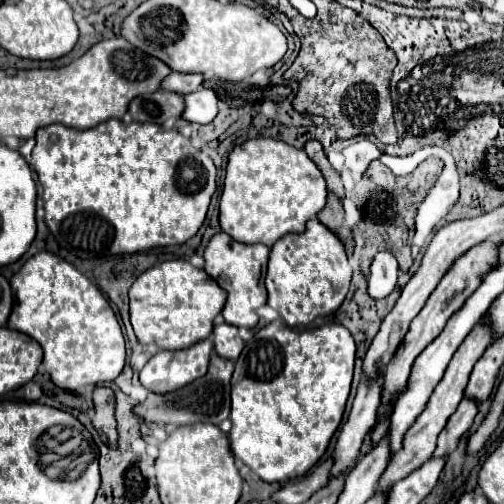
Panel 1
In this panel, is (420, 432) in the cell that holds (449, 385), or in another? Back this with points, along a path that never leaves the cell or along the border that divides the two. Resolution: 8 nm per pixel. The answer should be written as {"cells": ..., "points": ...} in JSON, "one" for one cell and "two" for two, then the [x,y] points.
{"cells":"one","points":[[427,431]]}

